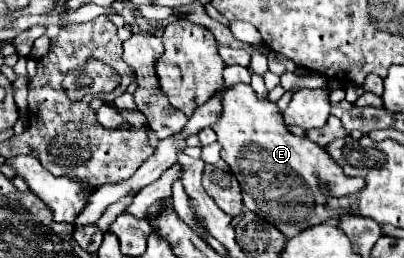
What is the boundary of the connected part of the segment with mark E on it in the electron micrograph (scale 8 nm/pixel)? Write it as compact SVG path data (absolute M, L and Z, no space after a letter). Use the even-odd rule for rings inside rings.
M234 84L220 90L218 96L222 112L212 130L222 146L222 160L240 182L244 206L272 222L288 238L340 214L324 208L324 196L318 190L320 182L328 184L334 196L346 196L364 188L362 178L346 178L342 168L318 144L294 136L284 126L278 104L270 102L270 98L258 98L250 84Z

